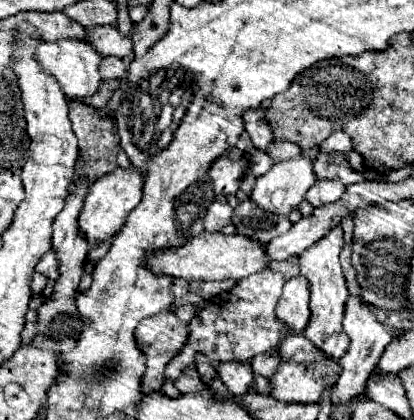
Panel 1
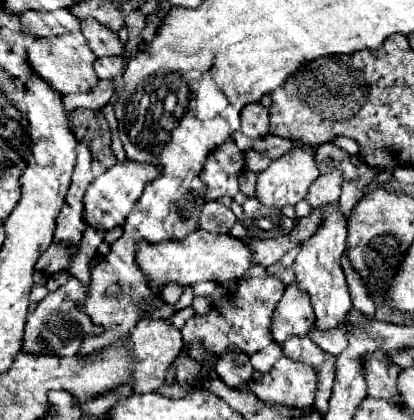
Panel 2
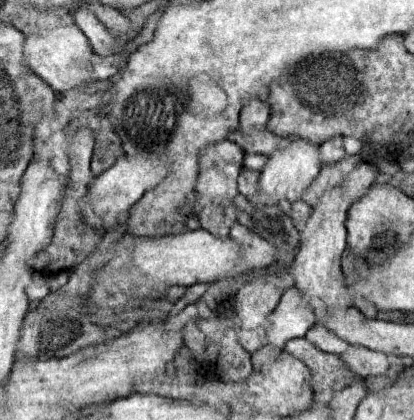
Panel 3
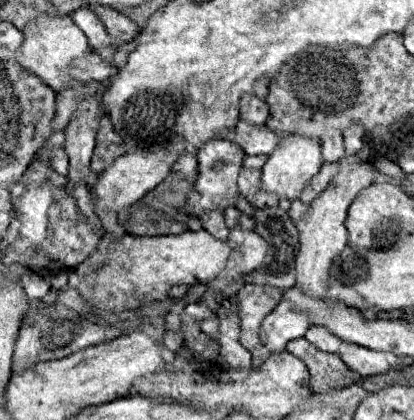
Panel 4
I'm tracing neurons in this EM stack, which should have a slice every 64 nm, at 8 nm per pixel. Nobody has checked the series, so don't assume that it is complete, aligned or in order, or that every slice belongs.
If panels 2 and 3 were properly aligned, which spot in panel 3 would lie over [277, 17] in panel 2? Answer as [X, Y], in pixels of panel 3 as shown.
[277, 17]

